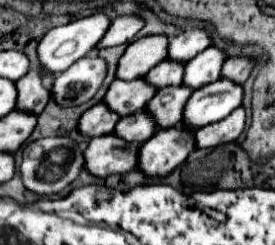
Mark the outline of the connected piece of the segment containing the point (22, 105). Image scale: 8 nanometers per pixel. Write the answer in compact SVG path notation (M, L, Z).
M30 70L24 78L20 78L16 82L16 90L16 110L20 112L30 112L38 116L50 100L50 92L42 86L42 76L38 70Z

